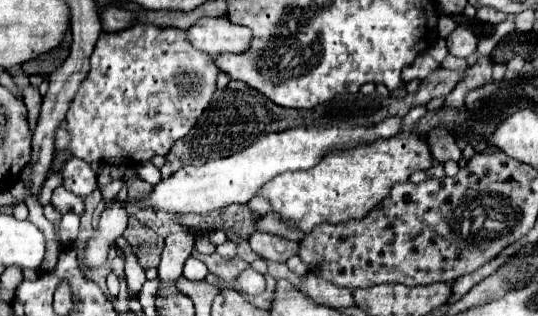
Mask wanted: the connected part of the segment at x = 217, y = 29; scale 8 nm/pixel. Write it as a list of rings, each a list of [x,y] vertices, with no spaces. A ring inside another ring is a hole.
[[[201,18],[187,30],[189,42],[207,54],[243,54],[251,48],[251,30],[227,18]]]

